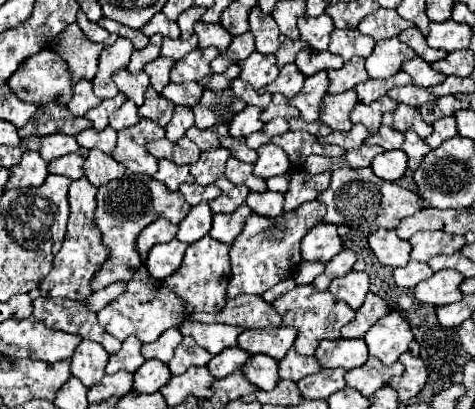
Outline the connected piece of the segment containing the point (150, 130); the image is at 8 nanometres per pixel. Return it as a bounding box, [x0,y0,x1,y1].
[111,120,165,174]

